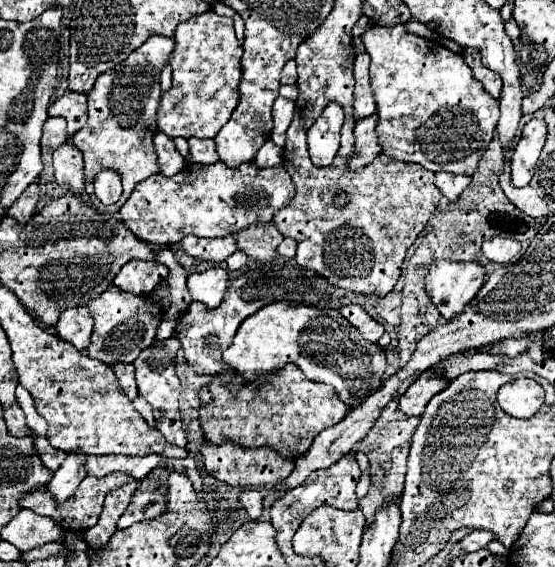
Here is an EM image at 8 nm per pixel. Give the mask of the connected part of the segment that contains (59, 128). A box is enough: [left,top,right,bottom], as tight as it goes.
[42,118,68,148]

